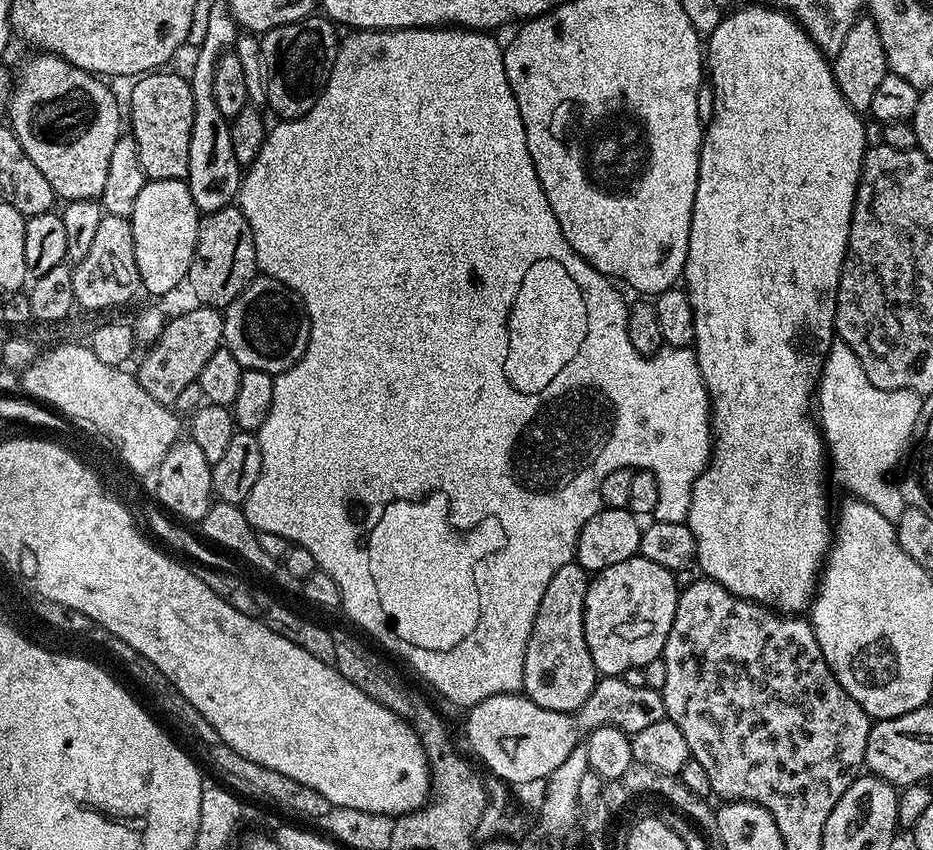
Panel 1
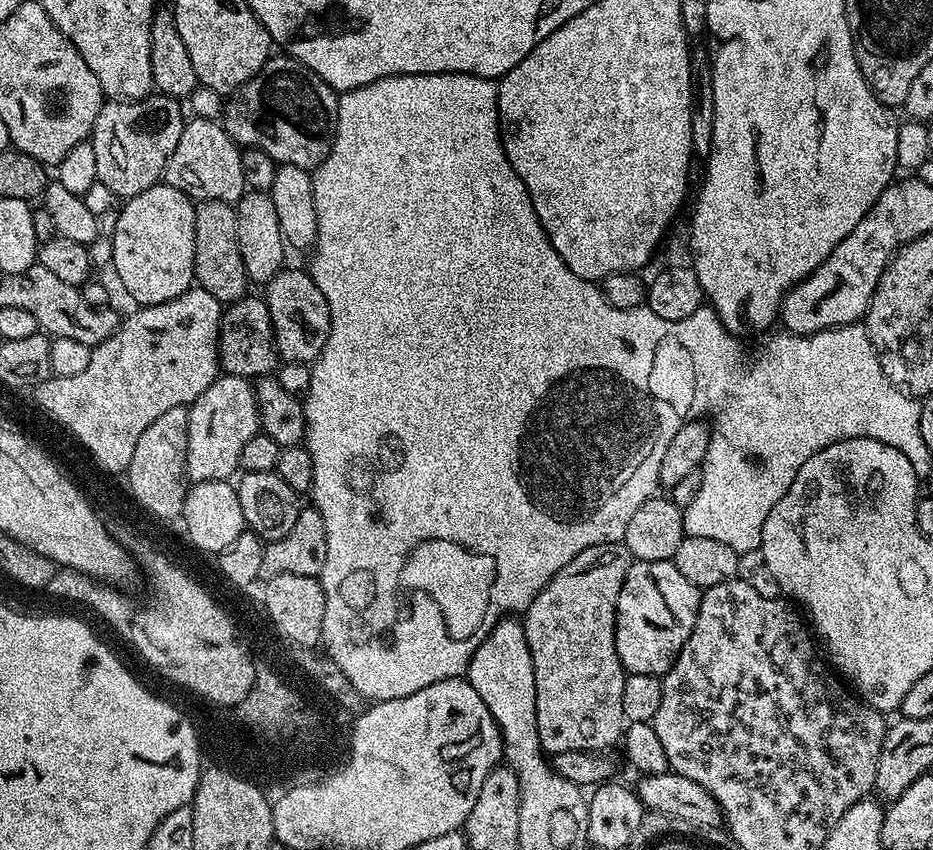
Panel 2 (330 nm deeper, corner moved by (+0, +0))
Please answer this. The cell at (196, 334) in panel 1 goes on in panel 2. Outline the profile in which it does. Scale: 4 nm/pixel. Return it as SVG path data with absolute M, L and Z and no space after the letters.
M245 295L244 299L227 305L220 318L220 366L229 376L267 377L278 367L270 310L259 295L252 295Z

